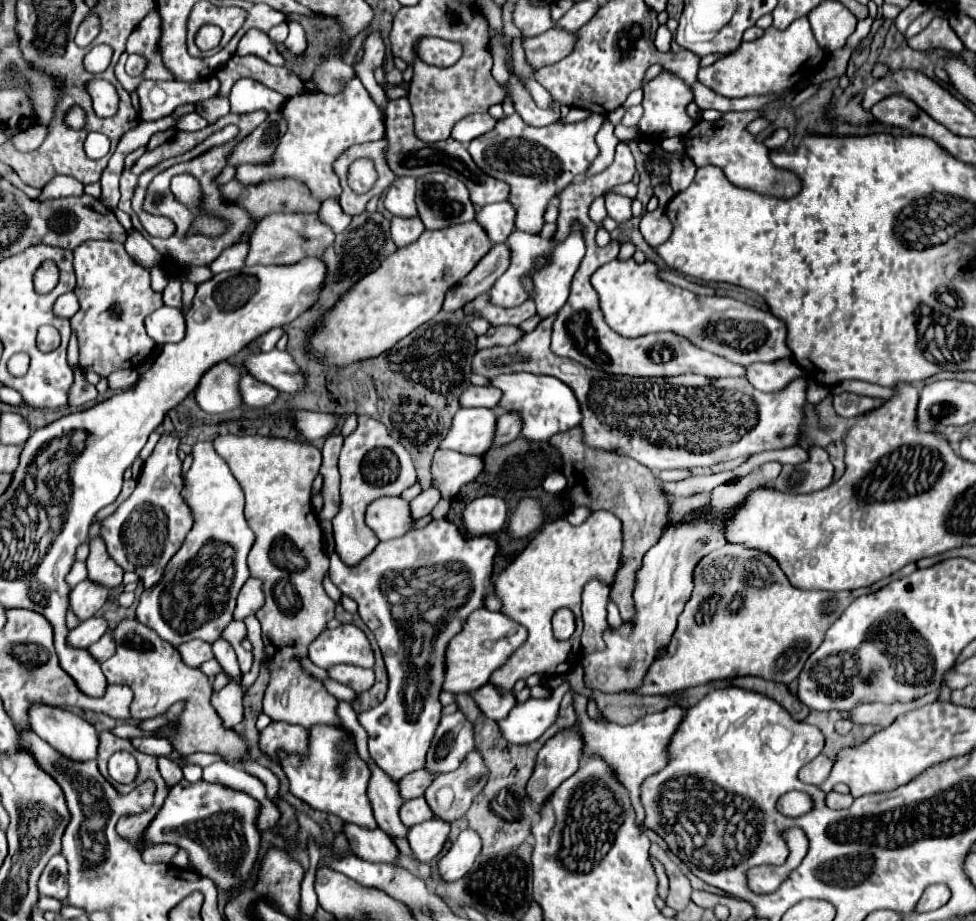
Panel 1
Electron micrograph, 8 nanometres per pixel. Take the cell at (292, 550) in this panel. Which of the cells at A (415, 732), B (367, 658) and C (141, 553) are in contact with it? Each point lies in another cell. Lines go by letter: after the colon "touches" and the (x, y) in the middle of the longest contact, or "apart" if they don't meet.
A: touches (329, 561)
B: touches (312, 641)
C: apart

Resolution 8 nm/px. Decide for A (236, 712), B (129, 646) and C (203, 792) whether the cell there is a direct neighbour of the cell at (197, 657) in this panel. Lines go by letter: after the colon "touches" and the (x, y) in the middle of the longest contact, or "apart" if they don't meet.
A: apart
B: touches (183, 661)
C: apart

